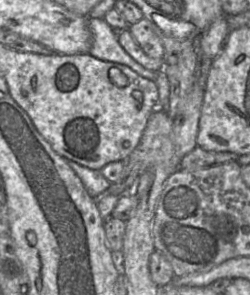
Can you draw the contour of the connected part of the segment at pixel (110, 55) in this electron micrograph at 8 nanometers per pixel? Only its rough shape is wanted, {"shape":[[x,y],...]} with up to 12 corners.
{"shape":[[89,18],[89,55],[125,65],[153,82],[157,72],[136,62],[103,18]]}

